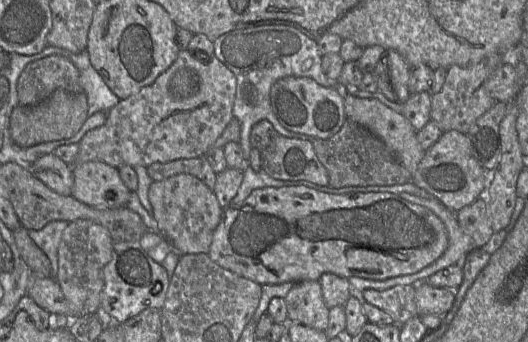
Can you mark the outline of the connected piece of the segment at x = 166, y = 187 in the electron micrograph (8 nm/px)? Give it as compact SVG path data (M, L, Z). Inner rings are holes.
M178 174L162 181L153 181L148 189L148 199L152 205L151 216L156 220L160 234L172 247L183 255L208 254L223 209L207 185L192 175Z

